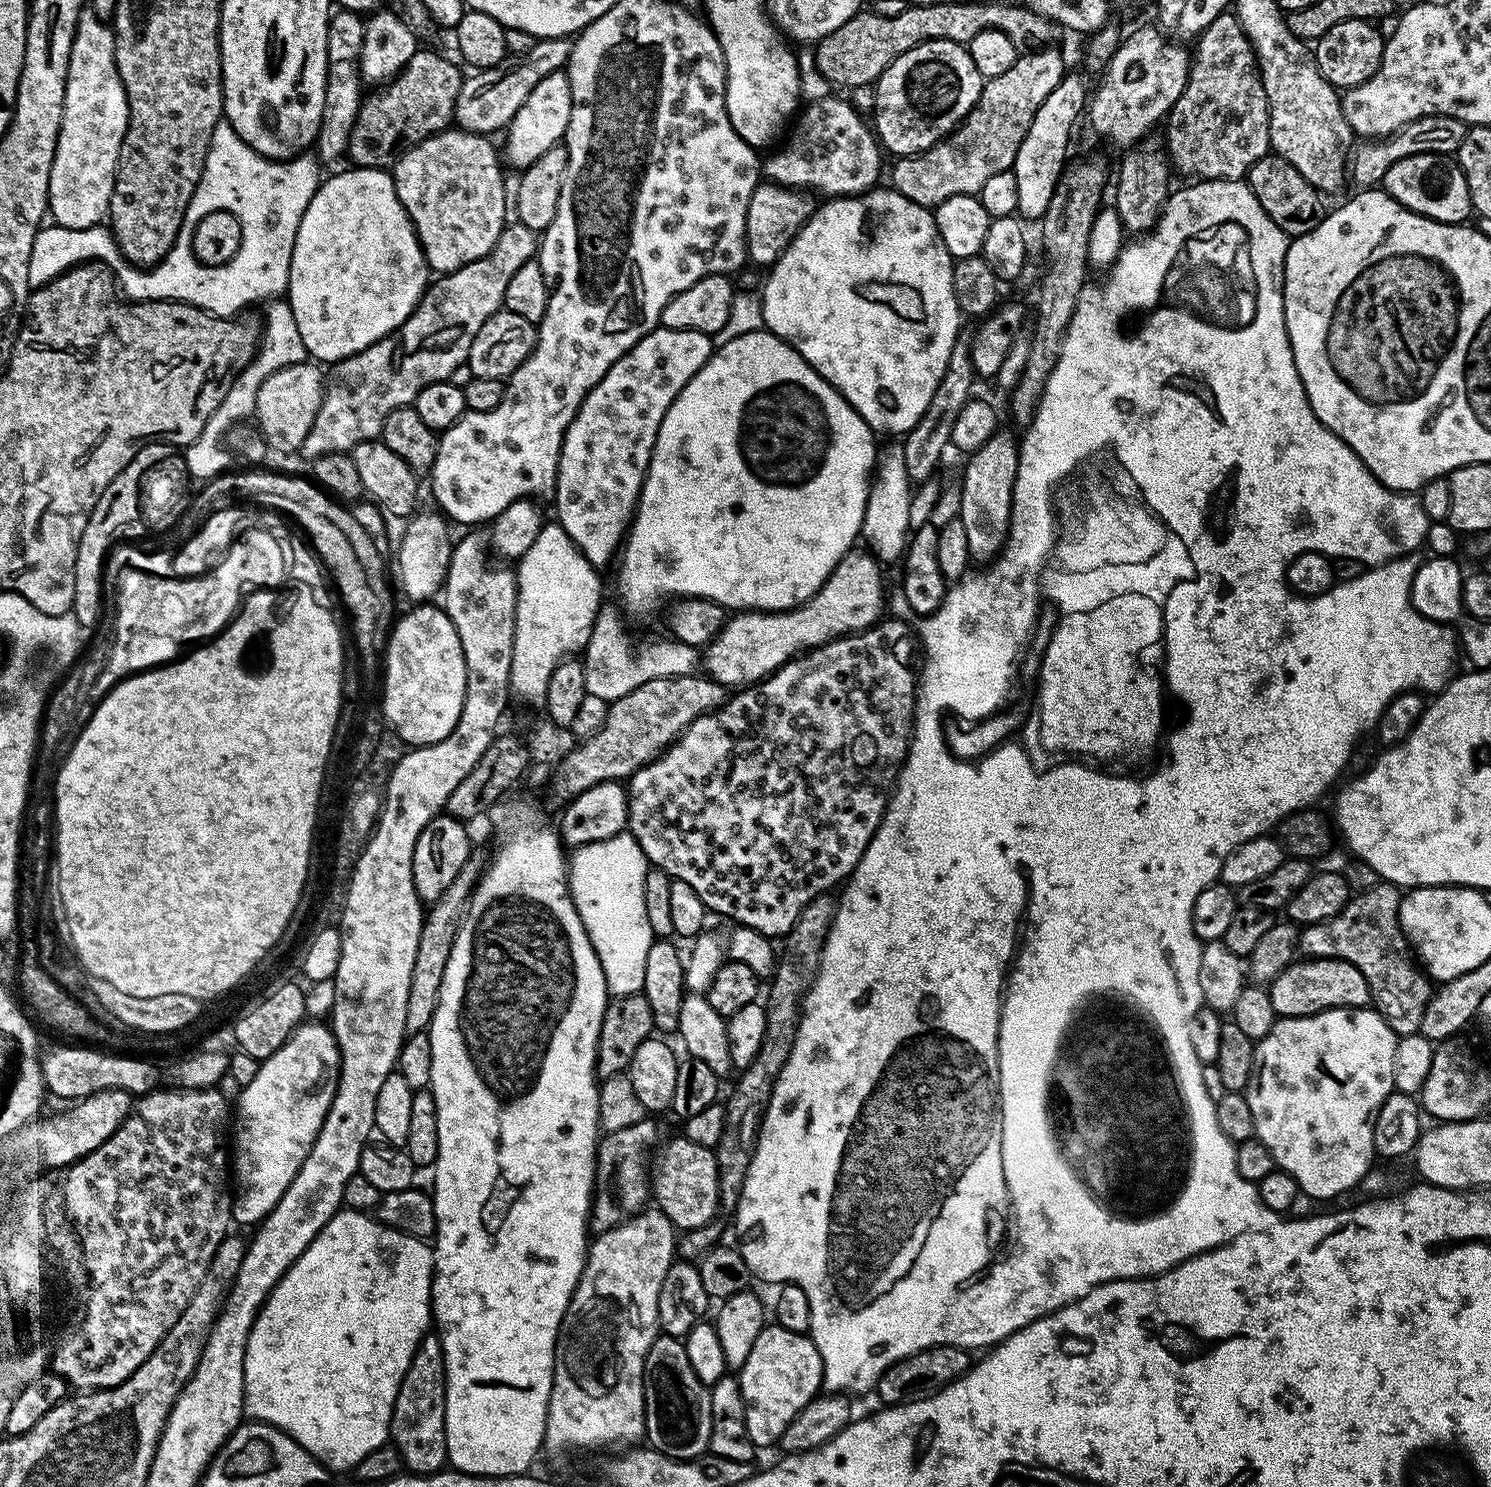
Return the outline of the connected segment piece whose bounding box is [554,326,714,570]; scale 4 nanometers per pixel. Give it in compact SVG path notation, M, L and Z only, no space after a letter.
M657 327L656 331L642 337L629 352L618 358L614 366L610 366L606 375L588 392L588 397L581 402L575 418L570 422L564 435L564 445L560 448L560 465L556 471L555 519L595 569L603 569L603 564L611 560L613 563L617 559L628 529L632 526L658 426L662 426L662 418L666 418L666 410L670 410L674 398L678 398L686 382L690 382L690 378L702 370L713 351L712 337L706 334Z

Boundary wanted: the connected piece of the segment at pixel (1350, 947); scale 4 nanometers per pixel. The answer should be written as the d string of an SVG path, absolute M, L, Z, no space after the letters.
M1381 882L1365 892L1357 892L1348 901L1348 905L1334 918L1317 924L1309 924L1300 933L1299 955L1313 960L1345 960L1350 962L1366 978L1368 989L1372 991L1372 1000L1381 1016L1388 1021L1397 1037L1414 1036L1419 1033L1422 1014L1426 1002L1432 997L1434 988L1429 977L1422 971L1421 965L1414 959L1413 949L1408 937L1400 928L1400 901L1402 892L1395 884Z

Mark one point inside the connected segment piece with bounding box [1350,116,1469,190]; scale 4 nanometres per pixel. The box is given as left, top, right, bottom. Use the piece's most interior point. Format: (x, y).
(1369, 160)

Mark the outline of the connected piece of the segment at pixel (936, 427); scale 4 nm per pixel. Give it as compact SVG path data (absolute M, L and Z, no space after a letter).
M967 335L956 337L954 350L950 350L950 362L946 362L946 374L942 374L942 382L938 382L938 390L934 390L934 398L930 398L930 406L926 406L926 414L906 433L902 443L905 448L908 476L912 482L931 481L936 476L936 467L944 456L944 451L951 445L951 431L957 421L959 411L966 406L973 395L972 380L977 379L972 365L972 341Z

